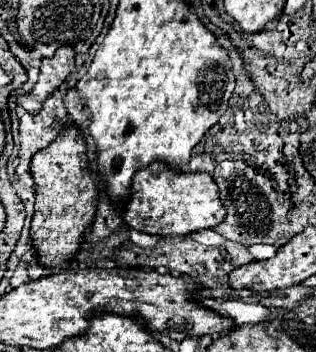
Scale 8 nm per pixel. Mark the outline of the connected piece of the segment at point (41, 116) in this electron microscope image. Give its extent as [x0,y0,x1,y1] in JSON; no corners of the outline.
[17,96,69,174]

